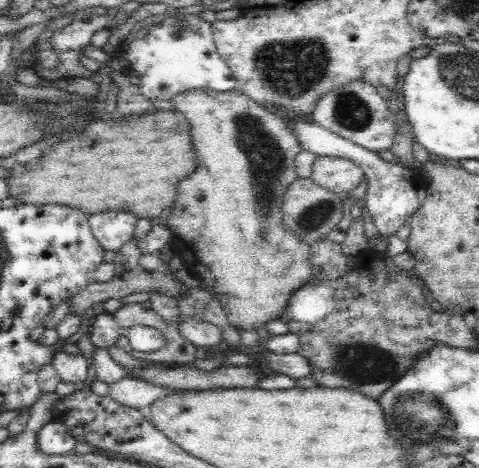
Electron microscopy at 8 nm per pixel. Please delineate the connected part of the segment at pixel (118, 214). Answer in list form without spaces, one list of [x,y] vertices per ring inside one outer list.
[[[101,211],[88,216],[95,238],[106,251],[118,251],[133,238],[136,217],[131,211]]]

